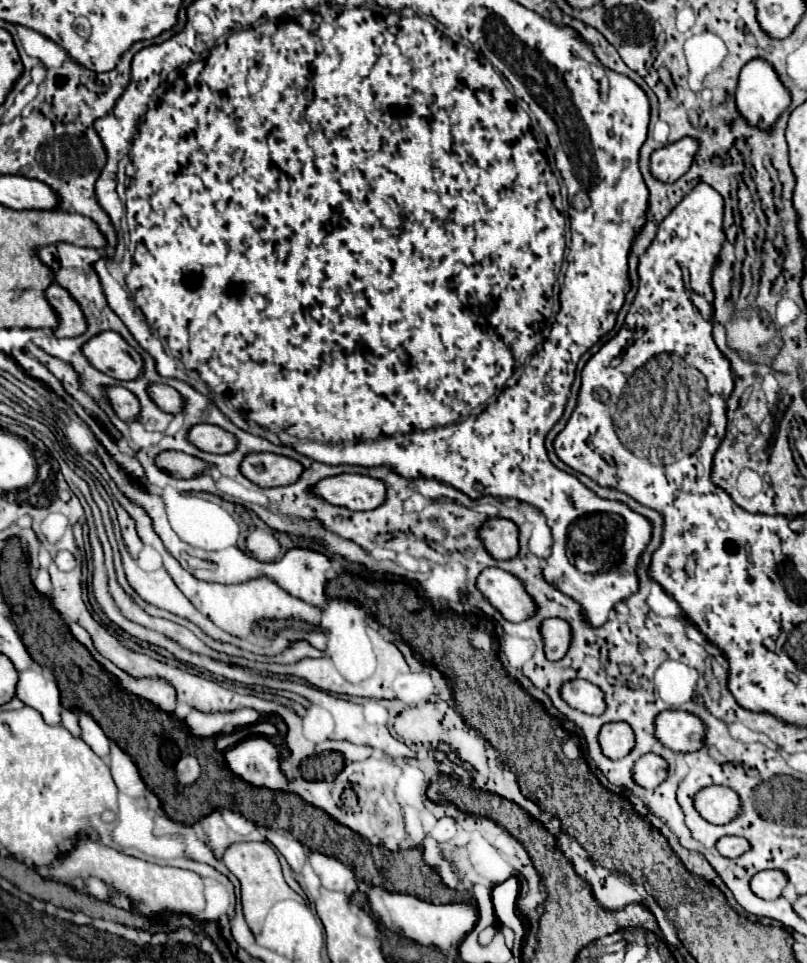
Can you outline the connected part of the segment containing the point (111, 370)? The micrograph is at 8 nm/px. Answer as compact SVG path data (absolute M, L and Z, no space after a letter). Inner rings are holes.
M114 331L94 335L88 343L84 343L82 353L92 367L120 381L136 379L144 367L142 357Z

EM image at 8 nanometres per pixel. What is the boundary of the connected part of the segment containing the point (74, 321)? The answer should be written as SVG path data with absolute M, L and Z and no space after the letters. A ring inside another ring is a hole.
M52 283L48 285L48 291L44 291L44 297L48 299L50 307L56 311L60 319L56 331L52 331L54 337L76 337L86 331L84 313L66 289L62 289L58 283Z

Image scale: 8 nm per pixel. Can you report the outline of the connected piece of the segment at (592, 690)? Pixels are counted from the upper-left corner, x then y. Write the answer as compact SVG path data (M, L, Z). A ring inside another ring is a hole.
M572 679L566 681L560 687L560 697L572 707L578 709L582 713L590 713L590 715L602 715L606 705L604 705L604 693L600 691L600 687L596 687L594 683L588 683L584 679Z

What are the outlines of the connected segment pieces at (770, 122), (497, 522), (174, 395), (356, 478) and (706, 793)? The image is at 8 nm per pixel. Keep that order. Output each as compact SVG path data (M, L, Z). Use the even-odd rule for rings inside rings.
M752 59L740 73L740 83L736 89L736 109L744 117L744 121L752 127L760 127L762 131L770 131L778 117L788 109L790 93L780 83L772 65L762 59Z
M486 519L478 529L478 539L494 559L512 559L518 553L518 527L508 519Z
M150 383L148 385L148 395L150 399L166 413L182 413L184 409L184 401L180 397L180 393L168 385L162 385L162 383Z
M342 473L336 477L320 479L310 487L310 493L322 497L330 505L346 507L352 511L368 511L384 503L386 487L382 481L366 475Z
M722 785L704 787L694 795L696 811L712 825L730 823L740 811L740 797Z

